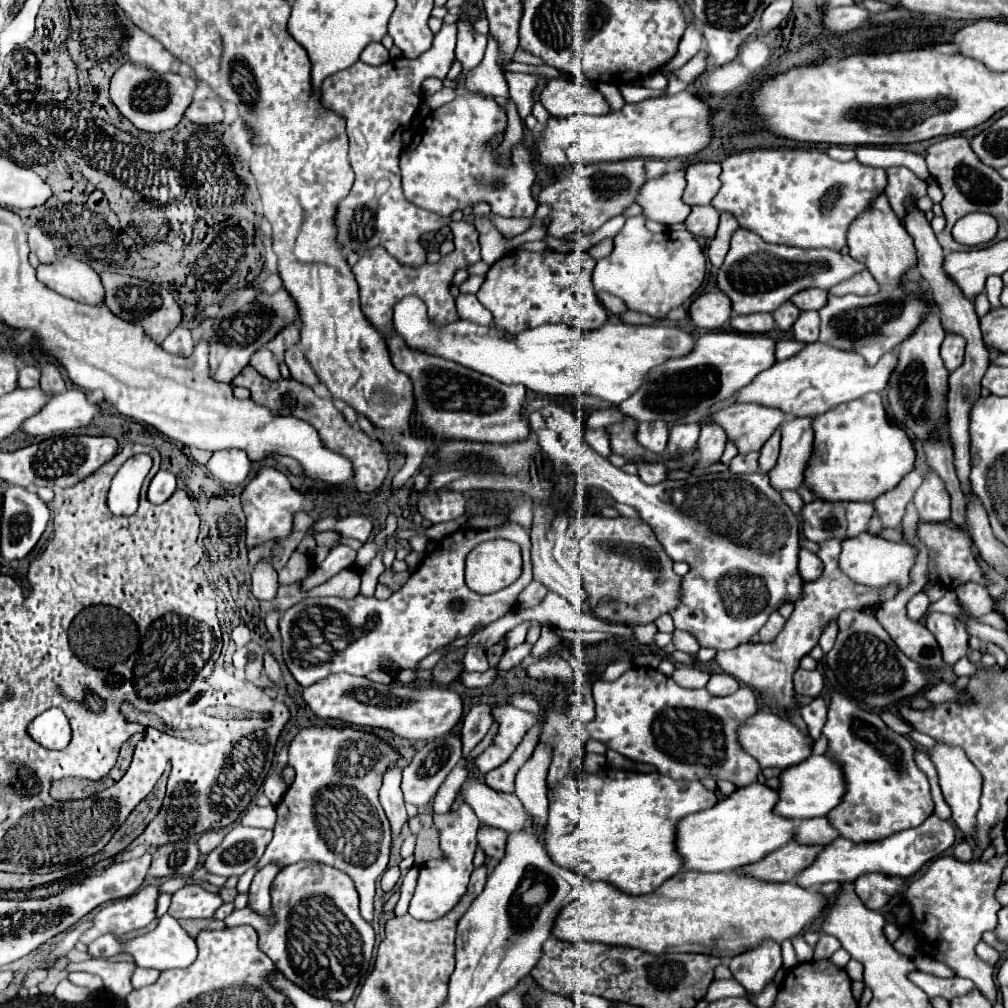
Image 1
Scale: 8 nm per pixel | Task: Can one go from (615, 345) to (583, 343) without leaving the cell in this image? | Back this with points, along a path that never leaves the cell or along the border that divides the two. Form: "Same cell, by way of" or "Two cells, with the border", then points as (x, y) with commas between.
Same cell, by way of (599, 348)

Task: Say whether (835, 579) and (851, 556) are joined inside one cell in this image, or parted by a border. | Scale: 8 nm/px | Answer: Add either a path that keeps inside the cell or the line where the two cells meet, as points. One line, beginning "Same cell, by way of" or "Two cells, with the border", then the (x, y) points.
Two cells, with the border (841, 540), (840, 569), (853, 582), (878, 590)

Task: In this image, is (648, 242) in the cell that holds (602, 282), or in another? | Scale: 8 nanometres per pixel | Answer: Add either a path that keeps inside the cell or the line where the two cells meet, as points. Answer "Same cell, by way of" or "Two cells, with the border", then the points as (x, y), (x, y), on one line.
Same cell, by way of (631, 265)

